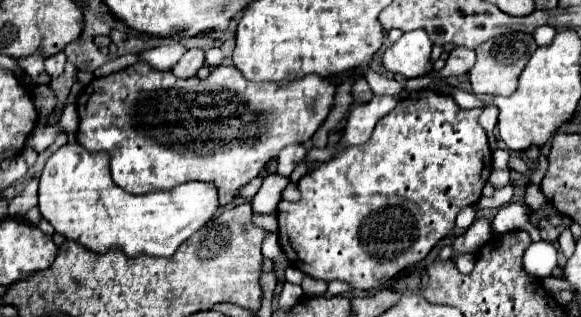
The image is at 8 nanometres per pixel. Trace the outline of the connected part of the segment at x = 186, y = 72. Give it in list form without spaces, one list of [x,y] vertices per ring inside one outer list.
[[[190,48],[174,66],[172,66],[172,74],[178,78],[192,78],[196,76],[196,72],[200,70],[200,66],[204,66],[204,50],[200,48]]]

